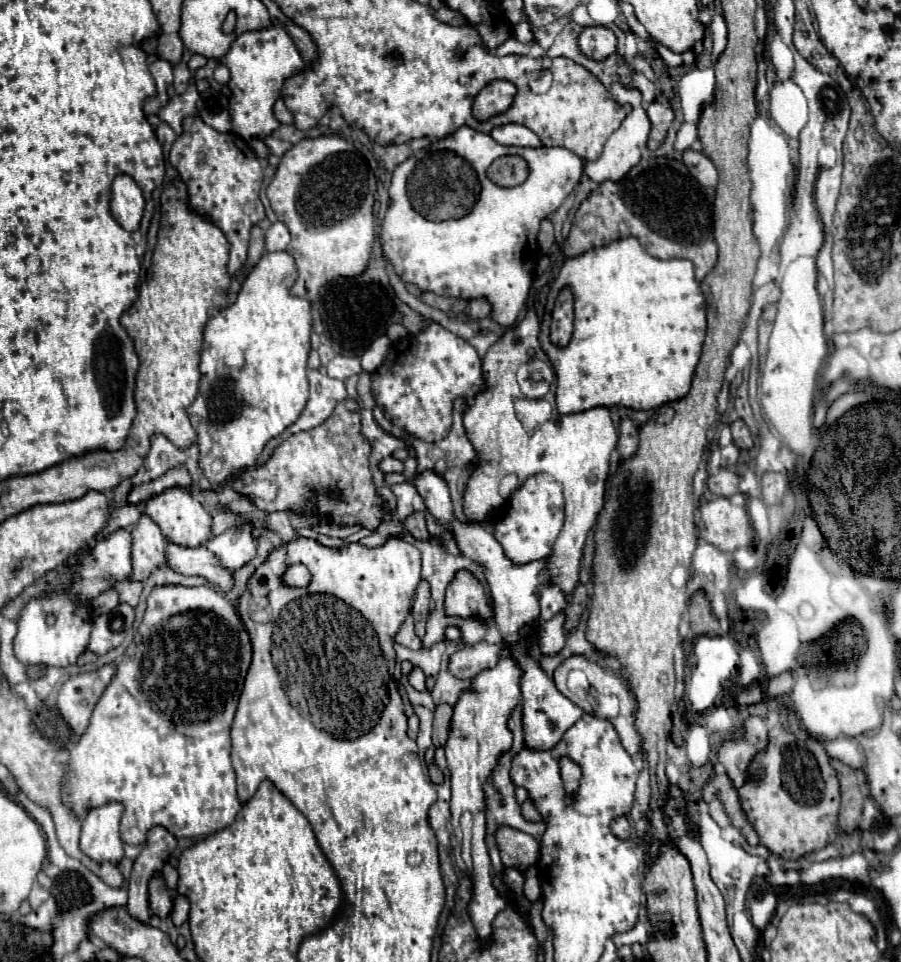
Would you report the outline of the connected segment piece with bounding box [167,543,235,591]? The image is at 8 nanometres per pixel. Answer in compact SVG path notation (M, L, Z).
M171 543L167 563L177 573L199 575L223 591L233 589L233 583L235 583L233 573L229 569L225 569L219 563L219 559L205 545L189 549L189 547L179 547L179 545Z

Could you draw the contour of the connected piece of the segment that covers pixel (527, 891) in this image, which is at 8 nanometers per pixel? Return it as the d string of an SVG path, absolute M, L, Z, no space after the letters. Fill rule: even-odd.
M530 866L525 873L526 880L523 887L523 896L533 903L541 897L541 887L539 879L537 879L537 869L535 866Z

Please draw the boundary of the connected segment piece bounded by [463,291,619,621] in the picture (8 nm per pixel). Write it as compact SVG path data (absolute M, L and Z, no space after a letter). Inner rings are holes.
M529 293L527 315L515 327L507 329L499 341L495 341L487 355L483 357L485 373L485 391L475 397L475 405L465 411L463 427L477 451L479 463L467 481L463 493L463 511L469 523L483 523L493 519L505 505L505 499L499 495L499 483L505 475L515 473L523 485L527 477L537 471L545 471L563 485L565 491L565 525L553 543L551 555L545 559L545 571L549 575L549 587L539 591L539 621L549 621L553 615L567 607L567 595L577 585L579 559L583 555L583 543L589 529L595 525L599 511L603 509L603 489L609 473L609 455L617 445L619 433L611 419L609 407L595 407L581 413L561 415L555 413L543 427L529 433L523 429L521 421L515 415L513 401L519 397L519 385L515 373L519 365L541 359L539 347L539 319L535 313L535 297Z

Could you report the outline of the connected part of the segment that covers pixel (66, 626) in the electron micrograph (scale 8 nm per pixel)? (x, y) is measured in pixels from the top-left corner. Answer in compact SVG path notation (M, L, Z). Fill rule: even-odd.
M59 585L55 587L53 595L45 595L45 597L37 597L37 599L31 599L19 613L19 619L17 619L17 637L15 637L15 655L19 661L27 663L27 665L49 665L49 667L69 667L69 665L75 665L79 655L85 651L87 647L87 641L89 641L89 633L91 633L91 609L89 605L79 605L79 609L75 607L75 603L69 599L69 595L63 593L65 585ZM47 615L55 615L57 623L53 627L49 627L45 623Z

